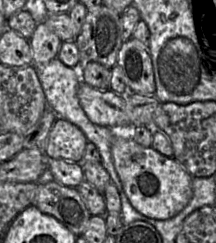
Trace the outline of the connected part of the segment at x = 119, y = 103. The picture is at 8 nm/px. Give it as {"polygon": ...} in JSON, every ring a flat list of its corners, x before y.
{"polygon":[[85,82,78,88,80,105,91,122,104,127,129,125,126,101,112,90,101,91]]}

